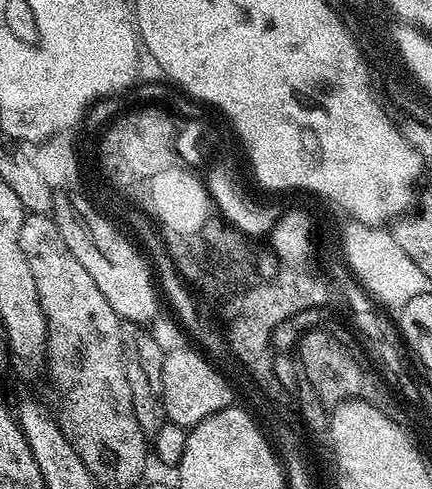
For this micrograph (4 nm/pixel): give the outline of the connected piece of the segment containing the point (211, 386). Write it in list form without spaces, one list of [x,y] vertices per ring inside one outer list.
[[[177,346],[166,353],[163,360],[163,408],[168,421],[192,428],[234,402],[228,380],[199,351]]]

